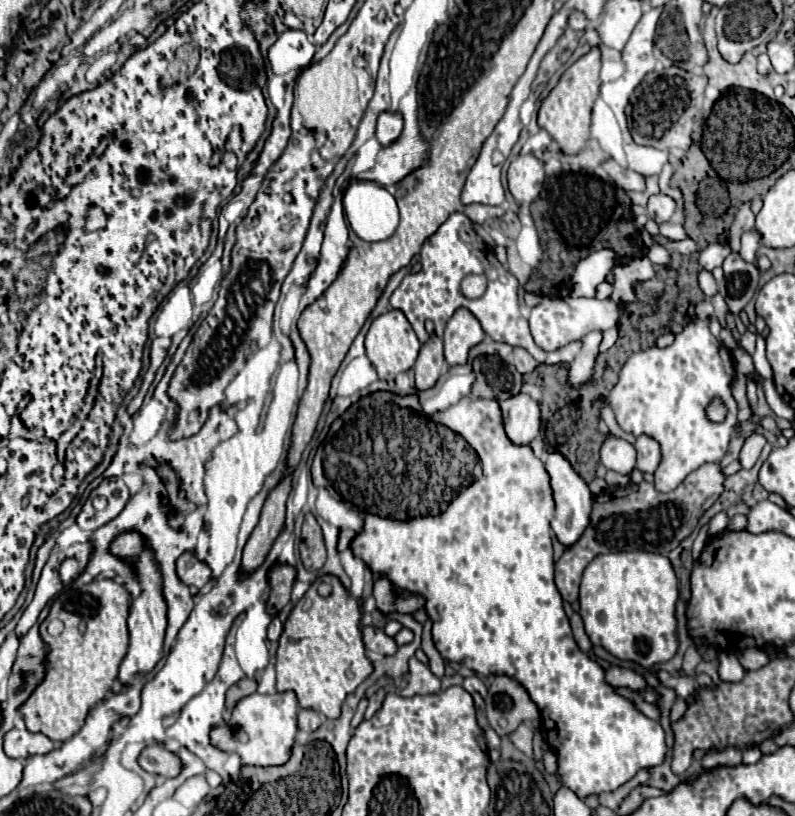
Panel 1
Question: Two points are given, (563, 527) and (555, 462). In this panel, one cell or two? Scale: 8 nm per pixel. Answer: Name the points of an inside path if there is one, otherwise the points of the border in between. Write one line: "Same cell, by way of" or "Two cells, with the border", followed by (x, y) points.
Same cell, by way of (562, 495)

